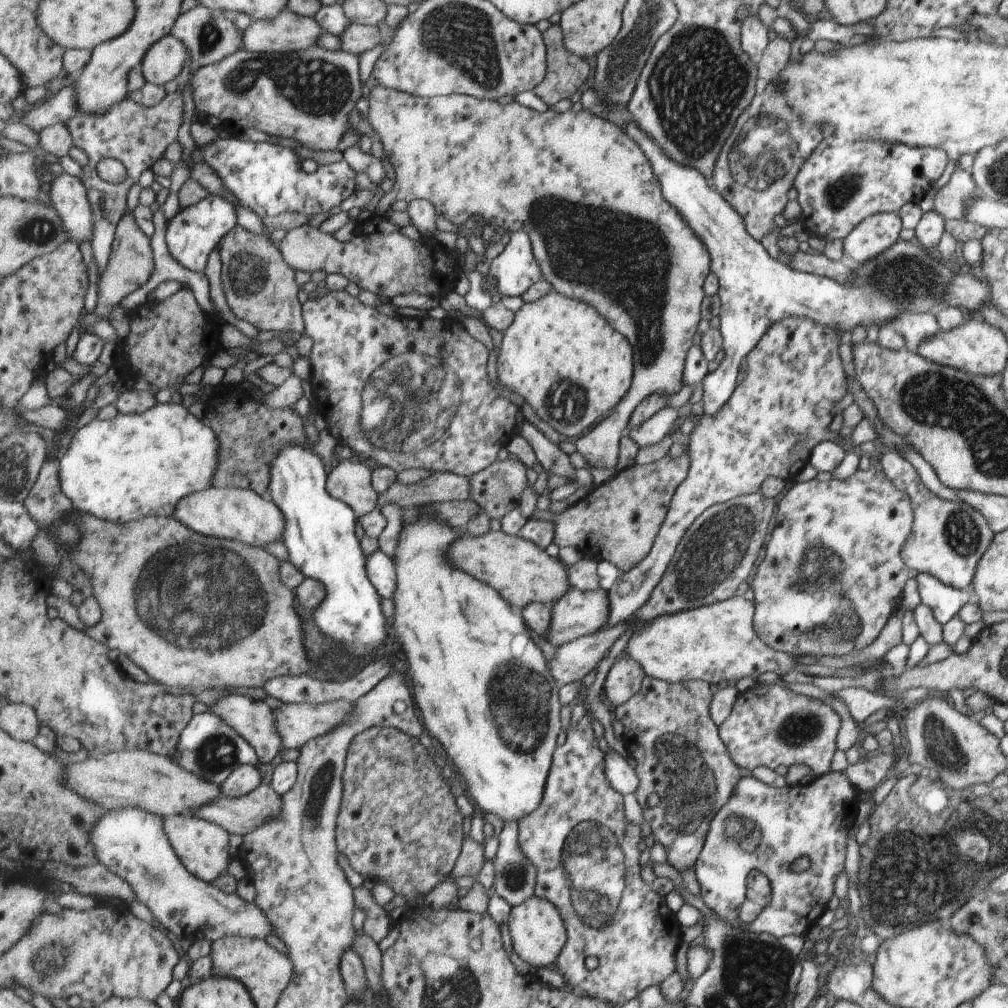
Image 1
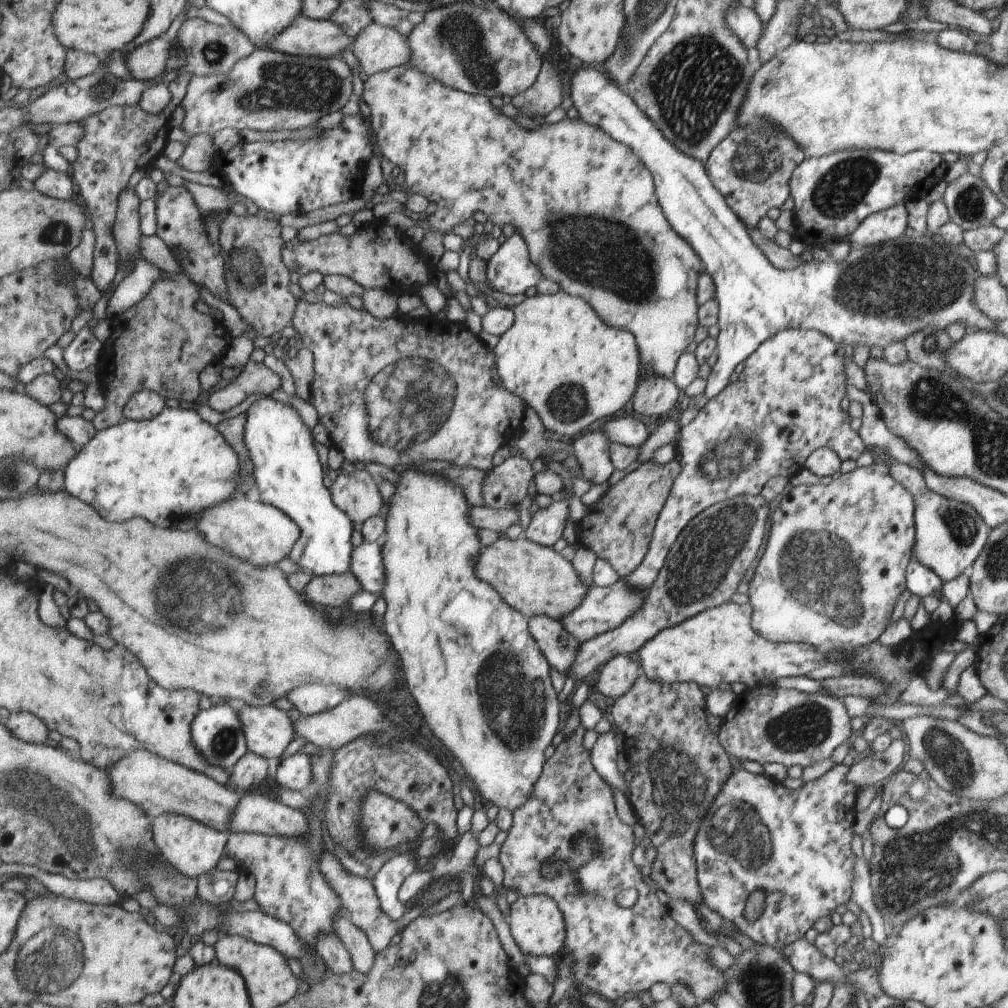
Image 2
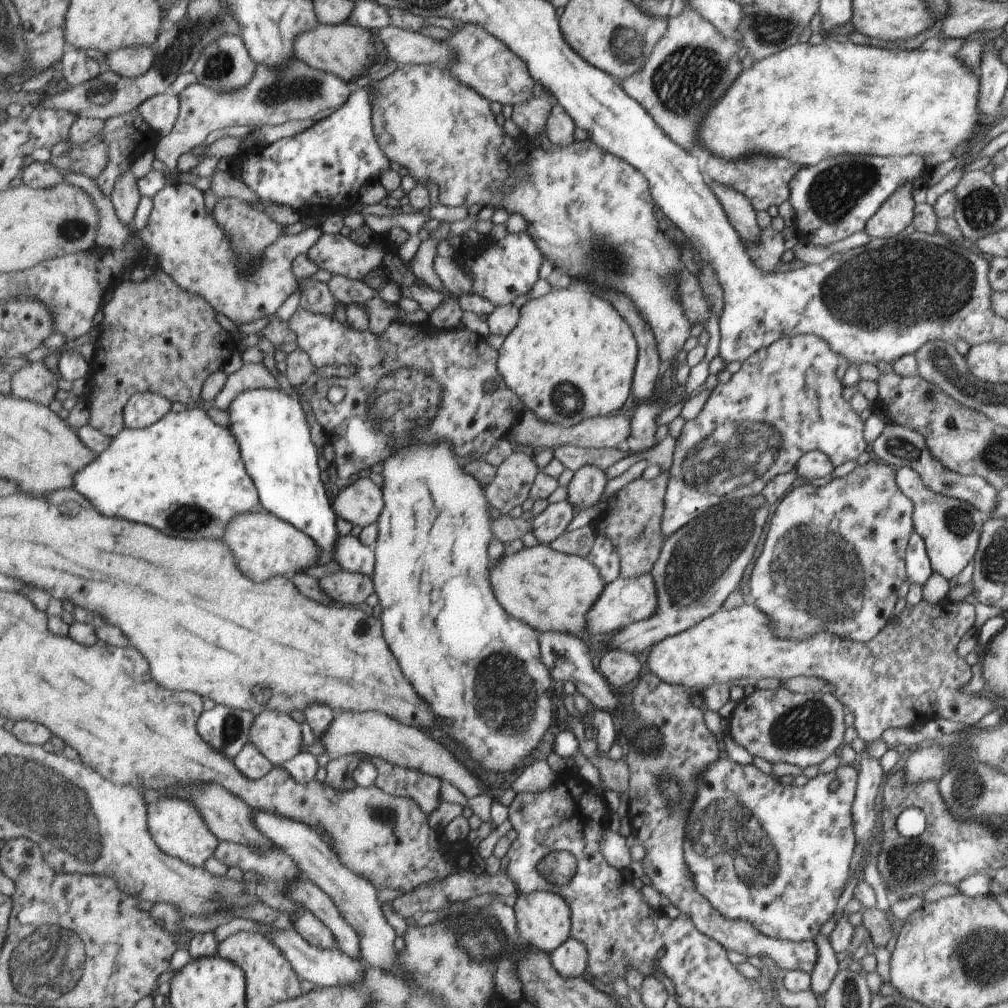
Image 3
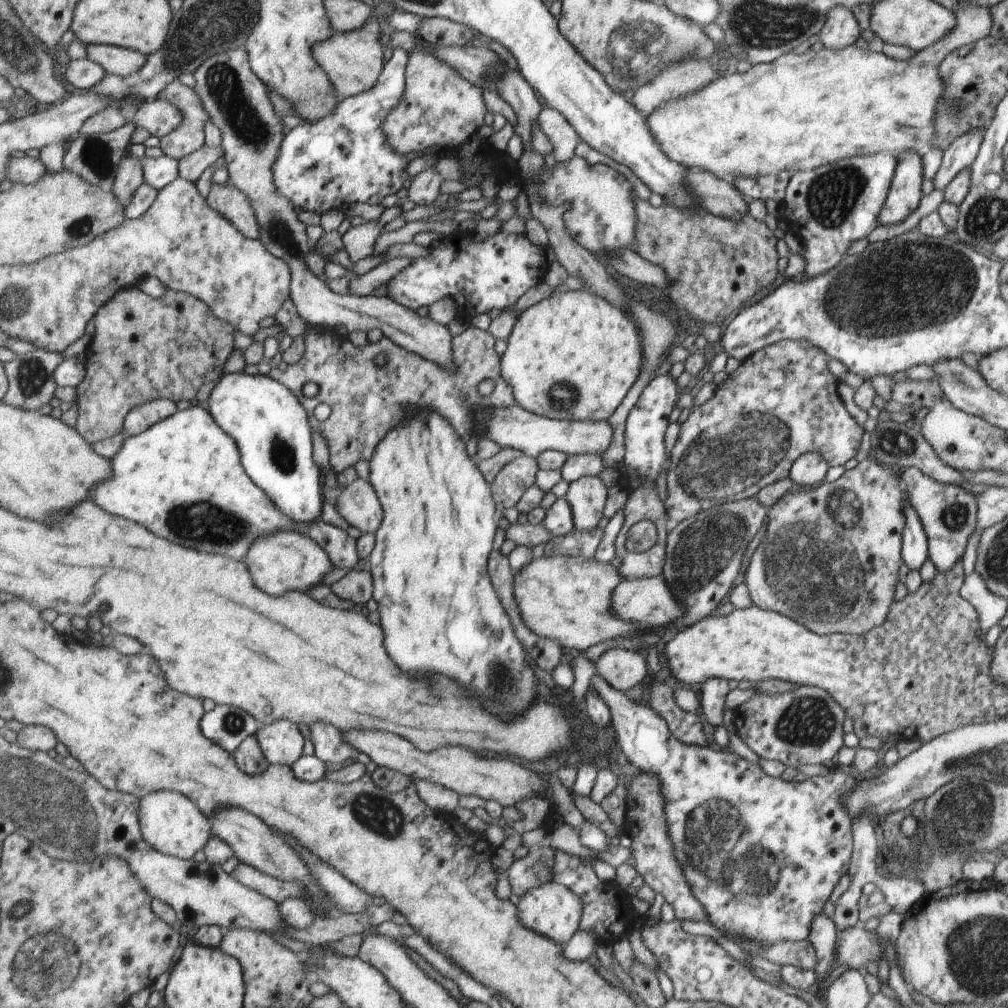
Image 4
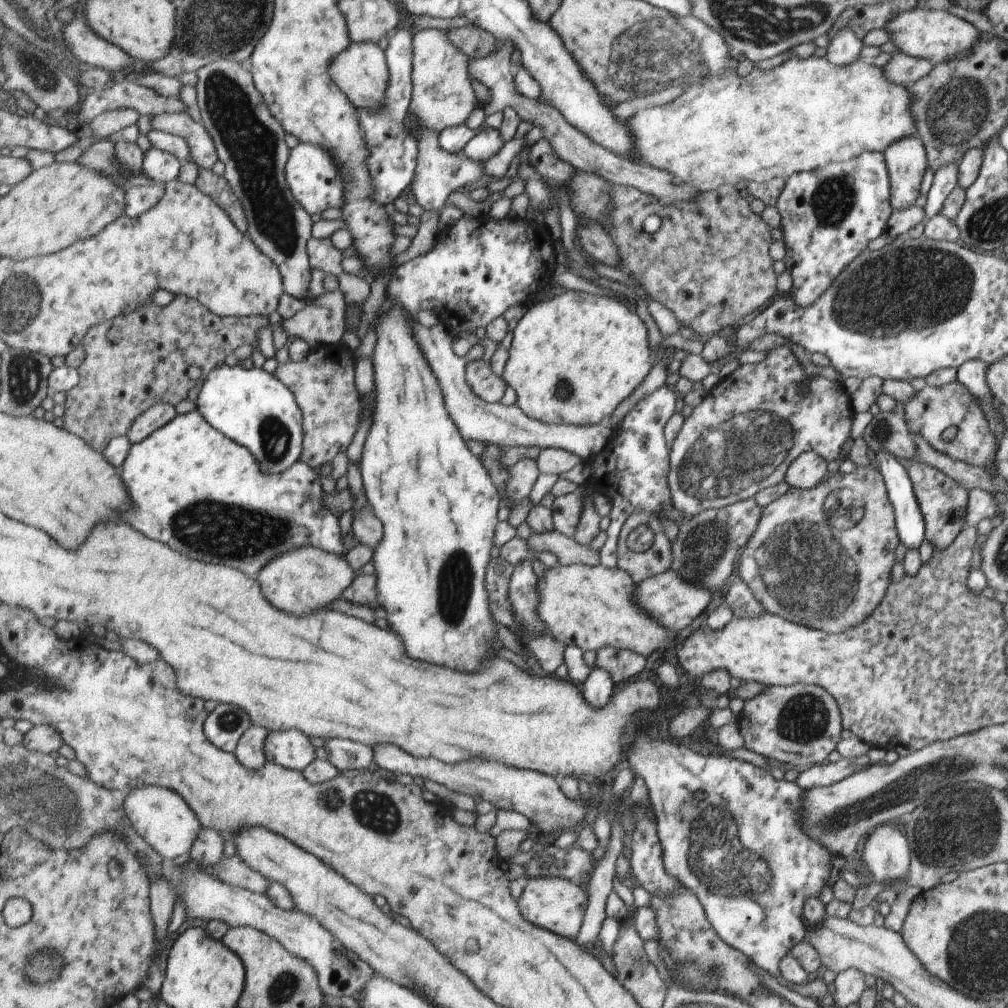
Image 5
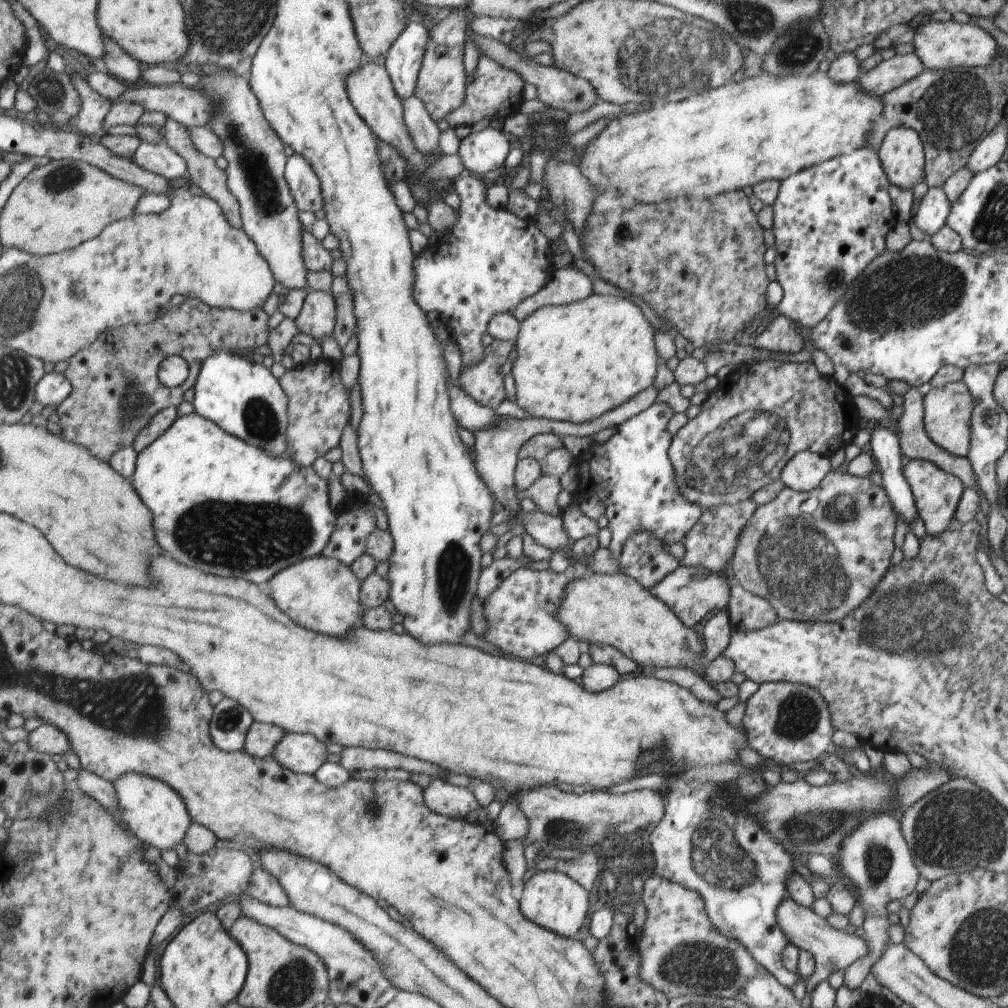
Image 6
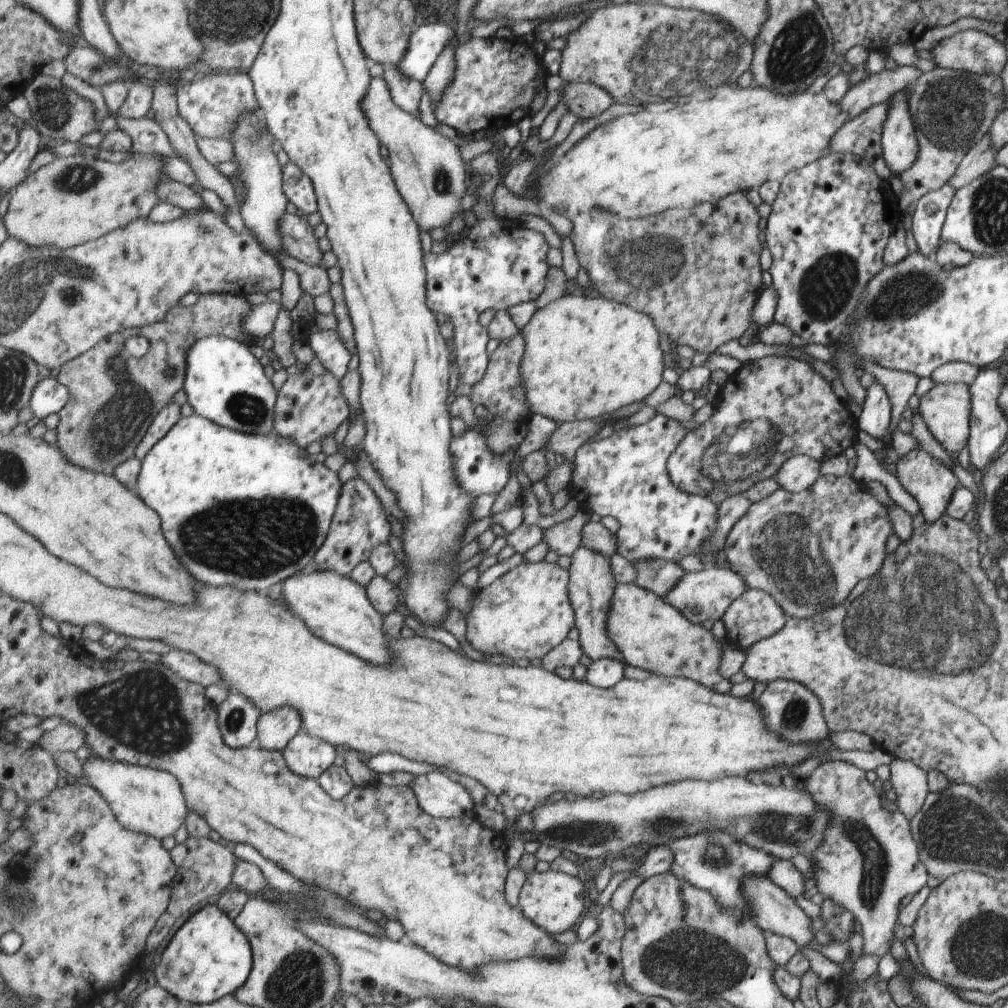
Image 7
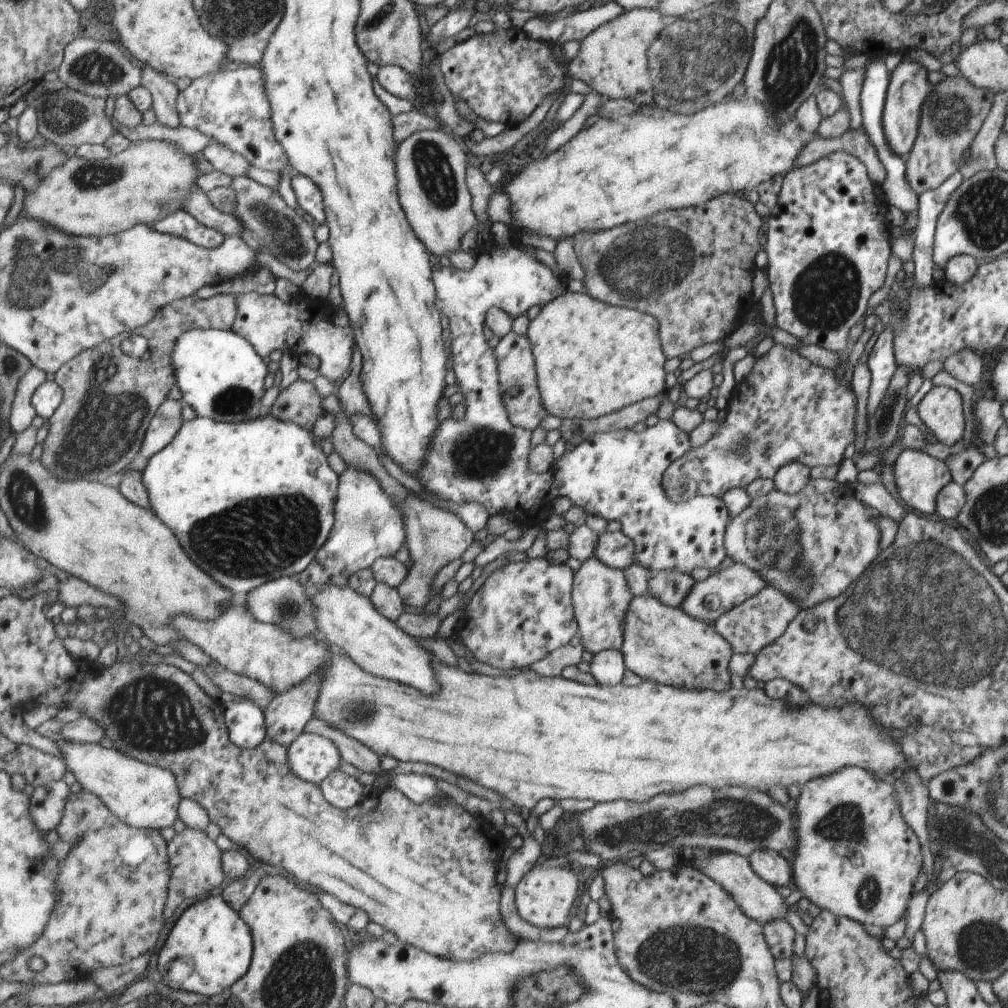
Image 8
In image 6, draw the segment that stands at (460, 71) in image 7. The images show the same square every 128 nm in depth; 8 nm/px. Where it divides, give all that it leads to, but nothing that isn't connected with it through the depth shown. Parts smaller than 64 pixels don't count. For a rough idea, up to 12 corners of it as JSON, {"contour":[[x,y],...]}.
{"contour":[[481,55],[464,99],[444,120],[504,120],[521,102],[523,76]]}

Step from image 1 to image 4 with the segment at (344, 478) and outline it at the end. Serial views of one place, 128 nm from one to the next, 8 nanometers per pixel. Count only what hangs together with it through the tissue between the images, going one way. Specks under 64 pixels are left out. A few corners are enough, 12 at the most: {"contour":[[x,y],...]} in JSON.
{"contour":[[359,477],[337,500],[337,511],[361,535],[379,528],[382,508]]}

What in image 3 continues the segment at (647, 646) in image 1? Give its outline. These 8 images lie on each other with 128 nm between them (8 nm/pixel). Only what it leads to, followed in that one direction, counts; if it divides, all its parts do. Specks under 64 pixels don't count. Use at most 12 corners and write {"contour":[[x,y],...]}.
{"contour":[[921,599],[867,642],[779,638],[747,600],[655,643],[662,681],[821,679],[867,747],[995,710],[961,692],[973,605]]}

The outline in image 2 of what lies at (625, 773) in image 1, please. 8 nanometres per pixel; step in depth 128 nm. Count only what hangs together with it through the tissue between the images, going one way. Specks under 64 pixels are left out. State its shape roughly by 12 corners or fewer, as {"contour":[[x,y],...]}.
{"contour":[[614,732],[597,735],[589,750],[600,777],[623,793]]}

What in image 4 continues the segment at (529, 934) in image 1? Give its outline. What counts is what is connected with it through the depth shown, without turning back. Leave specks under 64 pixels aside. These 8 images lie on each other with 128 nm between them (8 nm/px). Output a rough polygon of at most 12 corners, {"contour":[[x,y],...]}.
{"contour":[[555,881],[517,902],[520,923],[567,944],[578,931],[580,898]]}

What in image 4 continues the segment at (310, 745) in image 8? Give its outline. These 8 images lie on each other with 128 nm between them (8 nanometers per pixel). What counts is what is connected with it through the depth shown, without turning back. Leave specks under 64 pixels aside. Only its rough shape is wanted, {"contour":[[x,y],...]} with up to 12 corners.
{"contour":[[287,719],[256,733],[271,764],[293,766],[305,738]]}

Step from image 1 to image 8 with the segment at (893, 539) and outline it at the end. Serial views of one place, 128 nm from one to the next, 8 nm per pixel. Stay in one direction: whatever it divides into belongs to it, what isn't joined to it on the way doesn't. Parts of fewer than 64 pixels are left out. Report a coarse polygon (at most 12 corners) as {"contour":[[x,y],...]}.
{"contour":[[809,478],[730,519],[734,563],[809,609],[882,550],[853,486]]}

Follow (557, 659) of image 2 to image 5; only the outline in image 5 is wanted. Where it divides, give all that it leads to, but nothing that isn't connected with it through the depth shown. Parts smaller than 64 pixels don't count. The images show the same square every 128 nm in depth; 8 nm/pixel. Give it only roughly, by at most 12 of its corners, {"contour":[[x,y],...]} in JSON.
{"contour":[[634,737],[664,871],[781,982],[828,850],[806,790]]}

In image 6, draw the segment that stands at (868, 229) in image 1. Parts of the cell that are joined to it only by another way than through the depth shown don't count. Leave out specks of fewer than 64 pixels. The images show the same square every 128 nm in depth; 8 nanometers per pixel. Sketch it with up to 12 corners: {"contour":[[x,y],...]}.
{"contour":[[897,125],[876,152],[889,182],[911,189],[924,175],[919,134]]}

